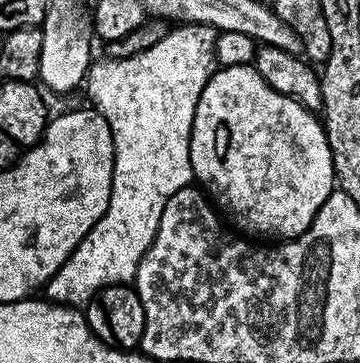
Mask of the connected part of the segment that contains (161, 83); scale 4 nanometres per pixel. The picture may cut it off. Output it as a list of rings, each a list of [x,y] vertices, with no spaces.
[[[180,24],[175,28],[169,29],[168,34],[162,36],[162,40],[158,40],[158,44],[154,44],[154,48],[146,48],[146,52],[138,52],[138,56],[130,56],[129,58],[113,58],[108,56],[105,57],[105,62],[96,60],[89,65],[86,75],[86,87],[88,86],[88,94],[92,97],[93,103],[91,102],[91,105],[96,113],[101,114],[106,120],[106,124],[112,133],[112,143],[116,153],[116,159],[112,165],[110,204],[106,208],[106,212],[102,212],[98,224],[94,224],[94,228],[90,228],[90,232],[86,232],[86,236],[80,241],[78,248],[74,248],[74,252],[70,252],[70,256],[64,261],[62,268],[58,268],[58,272],[54,272],[51,280],[44,283],[42,294],[47,301],[55,302],[57,306],[84,308],[87,307],[88,303],[100,291],[105,290],[108,286],[122,286],[131,283],[135,279],[138,272],[138,264],[142,260],[142,256],[146,256],[146,252],[152,247],[152,241],[158,232],[158,224],[162,220],[162,212],[166,208],[166,200],[170,200],[170,196],[174,196],[174,192],[186,188],[193,181],[194,175],[192,173],[192,165],[190,164],[190,140],[192,139],[194,112],[198,108],[198,100],[202,96],[206,84],[212,79],[212,75],[218,66],[216,61],[217,37],[217,31],[207,24]]]

